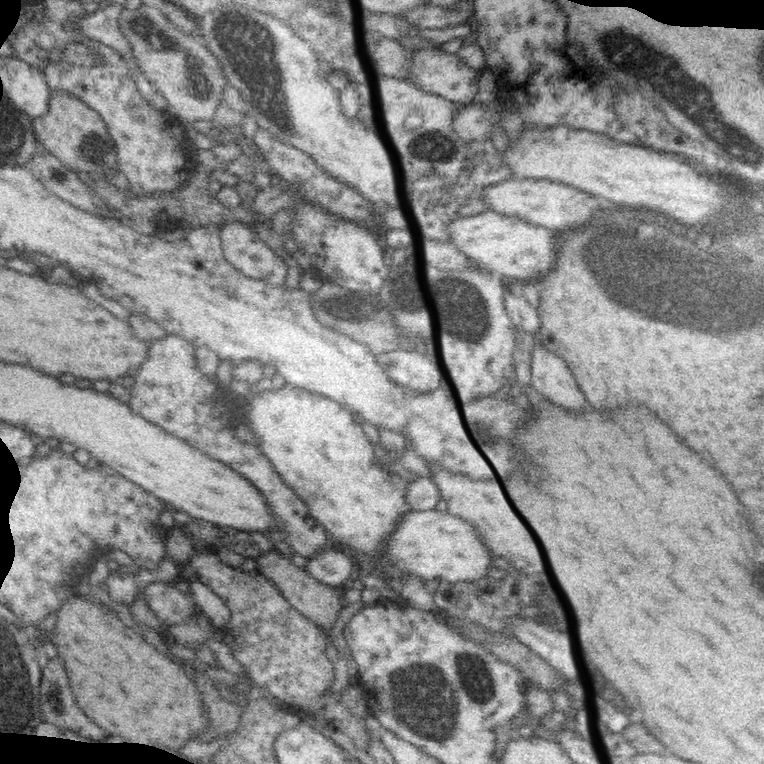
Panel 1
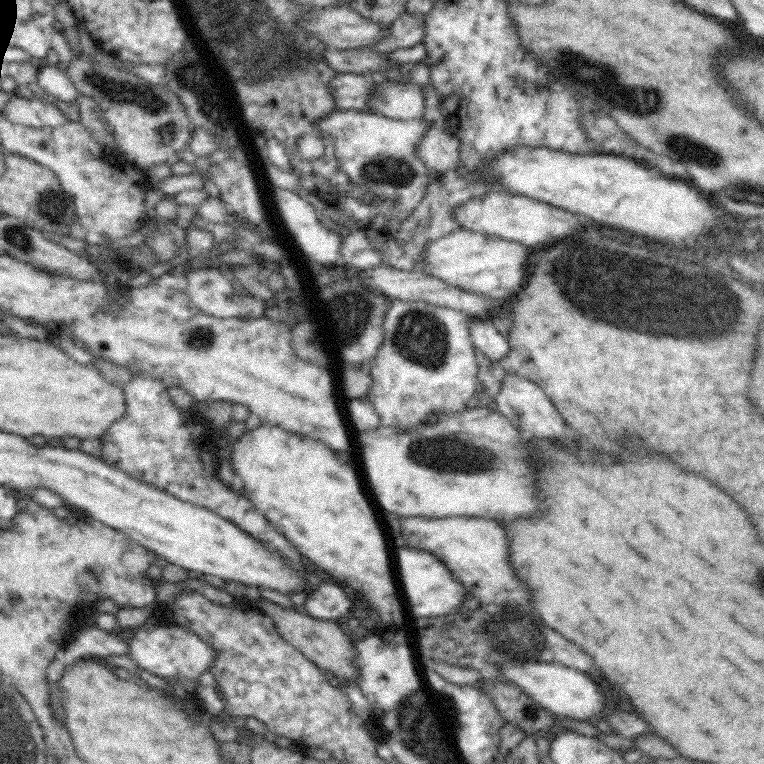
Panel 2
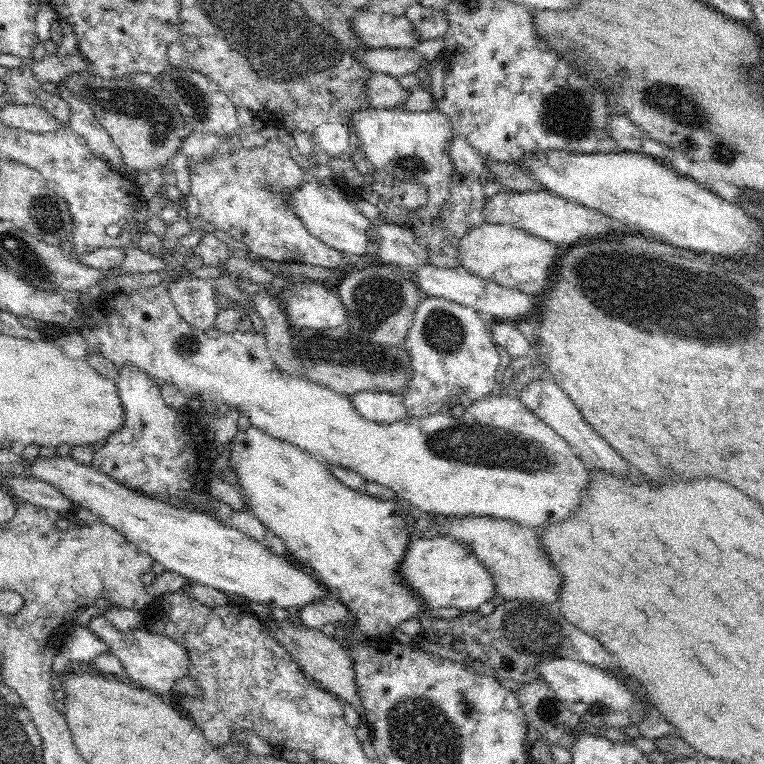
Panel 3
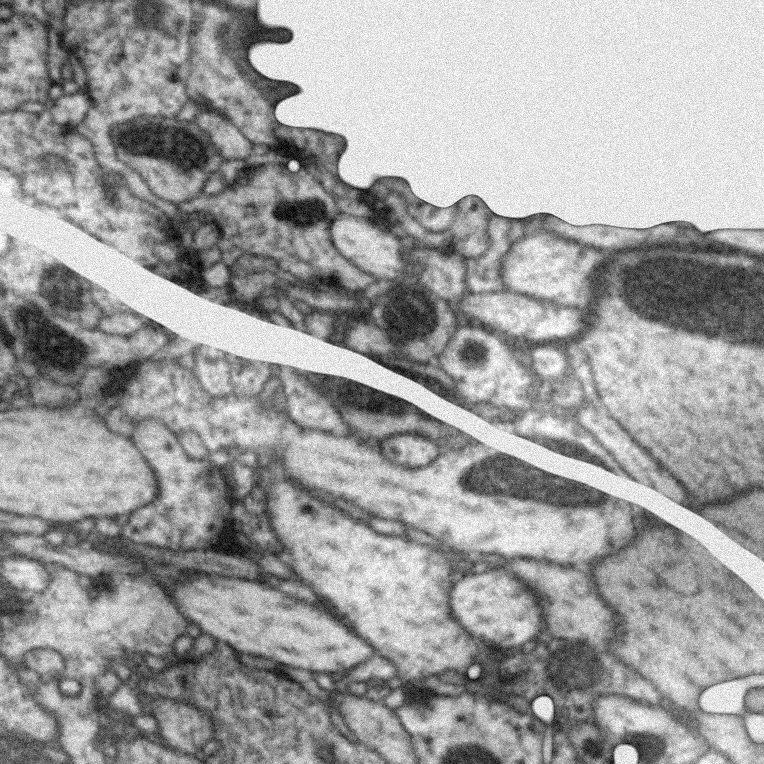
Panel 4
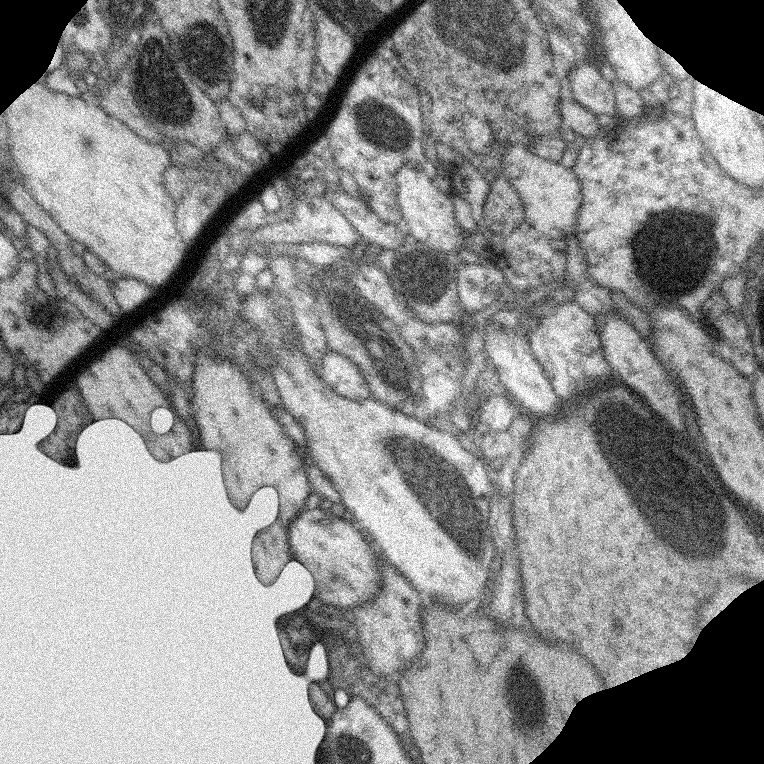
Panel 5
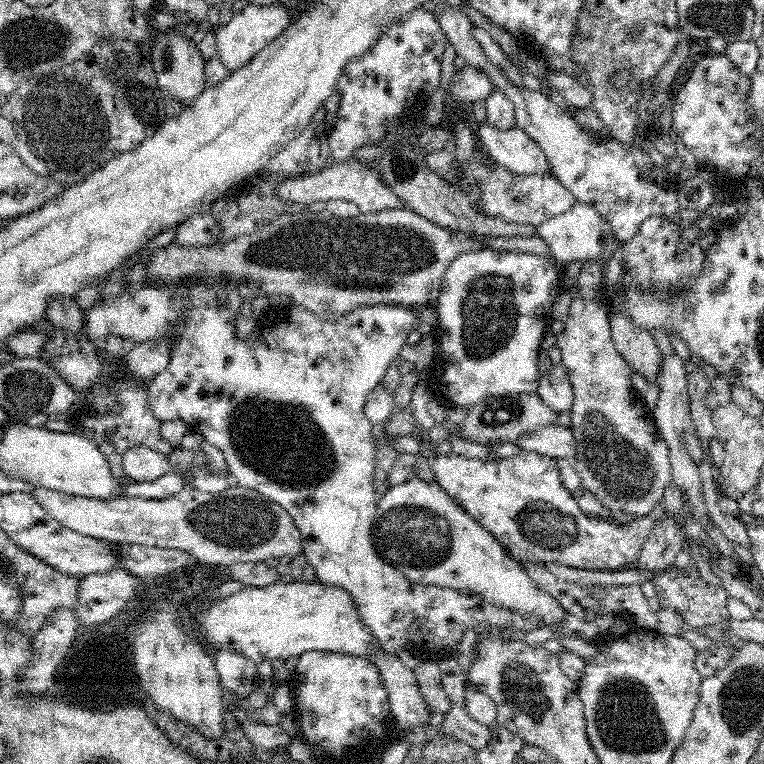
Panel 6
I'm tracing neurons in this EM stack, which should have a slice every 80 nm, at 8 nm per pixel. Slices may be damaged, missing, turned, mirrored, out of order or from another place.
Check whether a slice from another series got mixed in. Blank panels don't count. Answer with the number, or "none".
6

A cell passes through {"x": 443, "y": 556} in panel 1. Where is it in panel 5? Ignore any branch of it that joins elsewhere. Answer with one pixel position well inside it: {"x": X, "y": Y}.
{"x": 337, "y": 562}

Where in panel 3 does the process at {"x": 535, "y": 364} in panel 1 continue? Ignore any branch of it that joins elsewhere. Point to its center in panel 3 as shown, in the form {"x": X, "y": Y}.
{"x": 545, "y": 397}

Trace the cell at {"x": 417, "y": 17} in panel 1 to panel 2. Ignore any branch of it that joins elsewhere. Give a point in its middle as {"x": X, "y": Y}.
{"x": 407, "y": 31}

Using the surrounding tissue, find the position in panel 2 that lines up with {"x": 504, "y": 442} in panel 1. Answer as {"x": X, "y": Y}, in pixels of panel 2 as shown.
{"x": 468, "y": 465}

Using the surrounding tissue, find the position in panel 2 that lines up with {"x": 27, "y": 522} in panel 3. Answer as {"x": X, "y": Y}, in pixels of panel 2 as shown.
{"x": 33, "y": 520}

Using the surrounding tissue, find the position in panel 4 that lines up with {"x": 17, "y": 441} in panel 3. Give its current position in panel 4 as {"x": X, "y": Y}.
{"x": 41, "y": 514}

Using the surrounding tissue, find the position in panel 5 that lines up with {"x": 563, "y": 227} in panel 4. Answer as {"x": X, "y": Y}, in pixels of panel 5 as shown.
{"x": 585, "y": 311}

